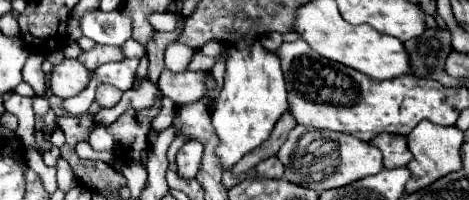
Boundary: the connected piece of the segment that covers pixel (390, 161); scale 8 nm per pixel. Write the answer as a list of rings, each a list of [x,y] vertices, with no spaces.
[[[380,135],[380,137],[374,137],[370,141],[372,145],[376,145],[382,155],[384,155],[384,167],[386,169],[394,169],[394,167],[406,167],[412,159],[412,153],[408,151],[408,145],[406,145],[406,139],[400,137],[400,135]]]

